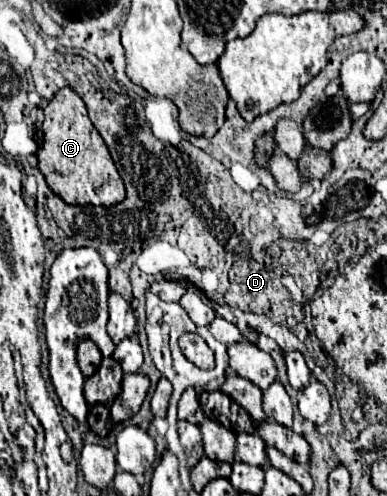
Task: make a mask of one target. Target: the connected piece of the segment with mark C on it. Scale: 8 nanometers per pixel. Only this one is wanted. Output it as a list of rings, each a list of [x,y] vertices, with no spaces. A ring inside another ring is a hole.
[[[70,87],[60,89],[44,109],[44,115],[44,139],[36,155],[48,187],[70,205],[118,205],[126,197],[124,183],[108,153],[106,143],[88,119],[86,105],[78,93],[74,93]]]

